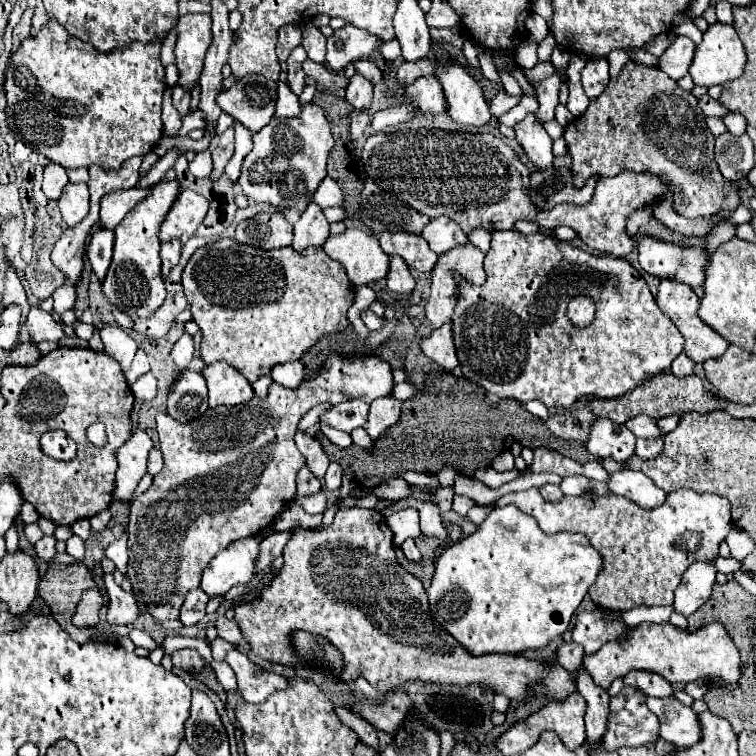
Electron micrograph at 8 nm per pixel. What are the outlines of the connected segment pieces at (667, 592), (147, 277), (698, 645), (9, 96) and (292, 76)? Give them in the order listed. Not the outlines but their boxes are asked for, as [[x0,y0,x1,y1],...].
[[500,489,732,611],[102,181,178,317],[582,623,740,689],[6,19,164,169],[286,45,308,96]]

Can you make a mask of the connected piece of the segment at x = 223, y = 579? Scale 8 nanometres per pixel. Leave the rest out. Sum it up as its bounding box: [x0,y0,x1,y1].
[200,535,260,597]

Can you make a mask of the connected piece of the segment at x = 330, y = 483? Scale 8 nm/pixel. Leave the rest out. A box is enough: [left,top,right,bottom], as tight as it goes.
[324,462,343,491]

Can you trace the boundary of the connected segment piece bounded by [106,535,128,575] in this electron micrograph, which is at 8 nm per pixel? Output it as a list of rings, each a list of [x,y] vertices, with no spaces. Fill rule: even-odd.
[[[126,535],[118,541],[114,541],[108,549],[106,549],[106,557],[110,557],[110,561],[116,563],[116,569],[126,575],[126,563],[128,563],[128,549],[126,549]]]

